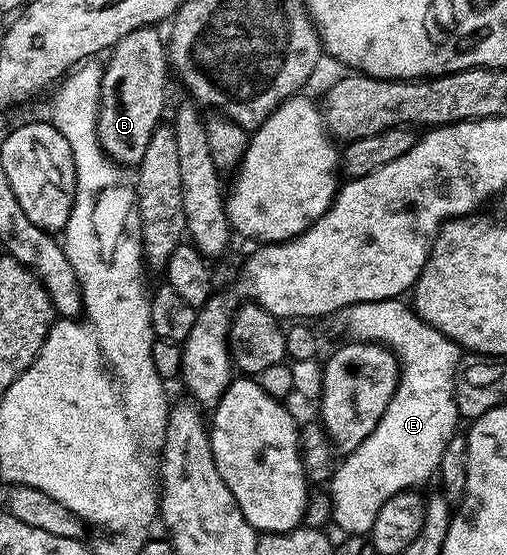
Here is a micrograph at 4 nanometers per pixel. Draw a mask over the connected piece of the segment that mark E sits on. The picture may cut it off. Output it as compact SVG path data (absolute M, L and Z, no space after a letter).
M393 297L392 299L384 299L383 301L362 301L359 305L351 305L345 310L346 325L351 340L360 343L377 343L386 346L395 357L398 358L398 368L400 370L398 375L398 386L392 395L392 399L388 403L388 407L384 411L384 415L380 419L380 423L376 423L376 427L372 431L372 435L368 435L364 439L364 443L360 443L360 447L356 447L352 453L345 454L346 461L335 468L329 482L330 488L330 509L334 512L334 521L343 529L343 534L346 535L366 535L369 534L371 527L376 523L376 515L380 511L380 507L384 507L384 503L388 503L388 499L392 499L392 495L402 493L406 489L414 489L418 487L421 481L426 481L429 477L433 478L440 467L440 459L444 459L444 447L448 447L448 443L459 432L458 424L460 418L458 415L458 408L456 407L456 399L454 398L454 376L458 373L461 359L464 356L463 350L456 344L455 341L450 341L440 331L436 331L431 325L426 324L409 304L405 305L405 300Z

